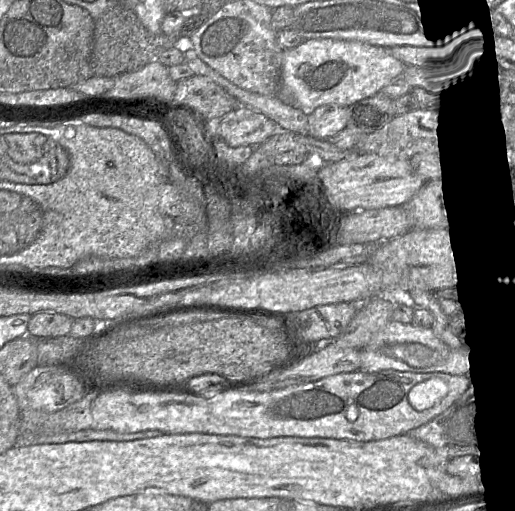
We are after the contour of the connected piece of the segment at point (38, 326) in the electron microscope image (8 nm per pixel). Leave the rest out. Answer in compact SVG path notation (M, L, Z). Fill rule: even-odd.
M38 312L31 316L27 335L32 338L52 338L69 335L74 319L56 312Z

